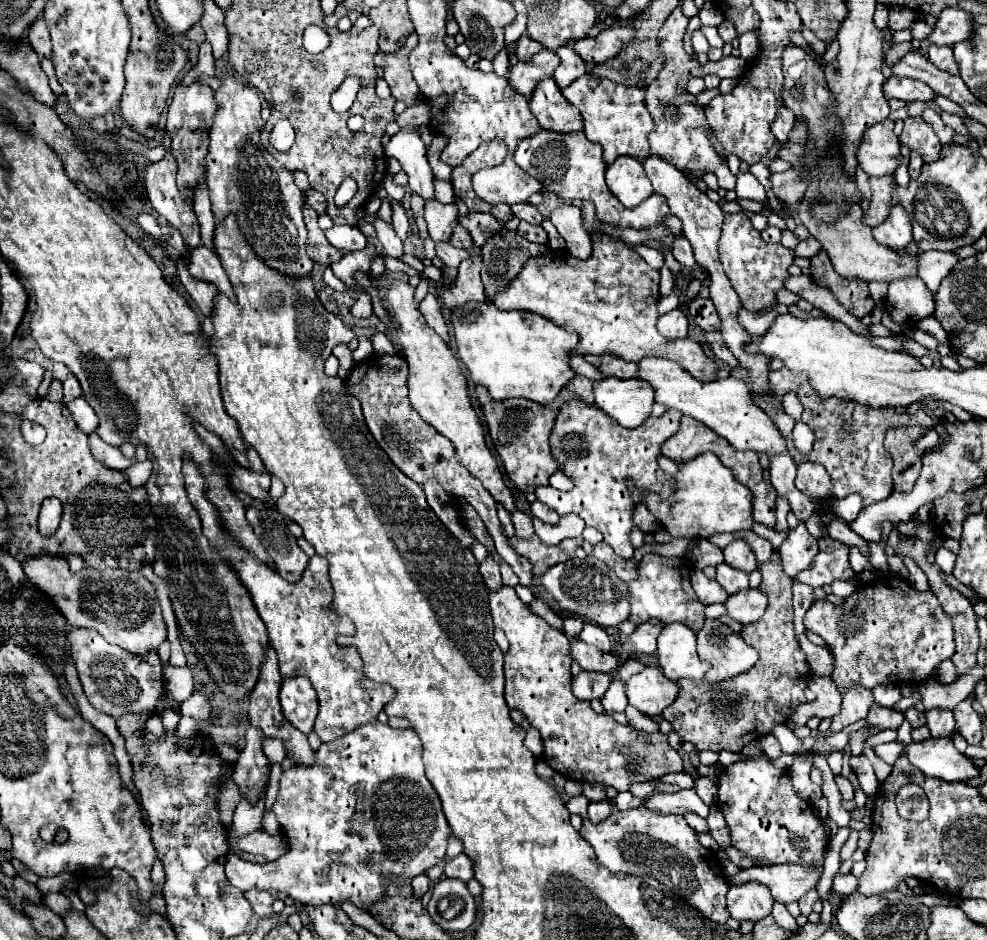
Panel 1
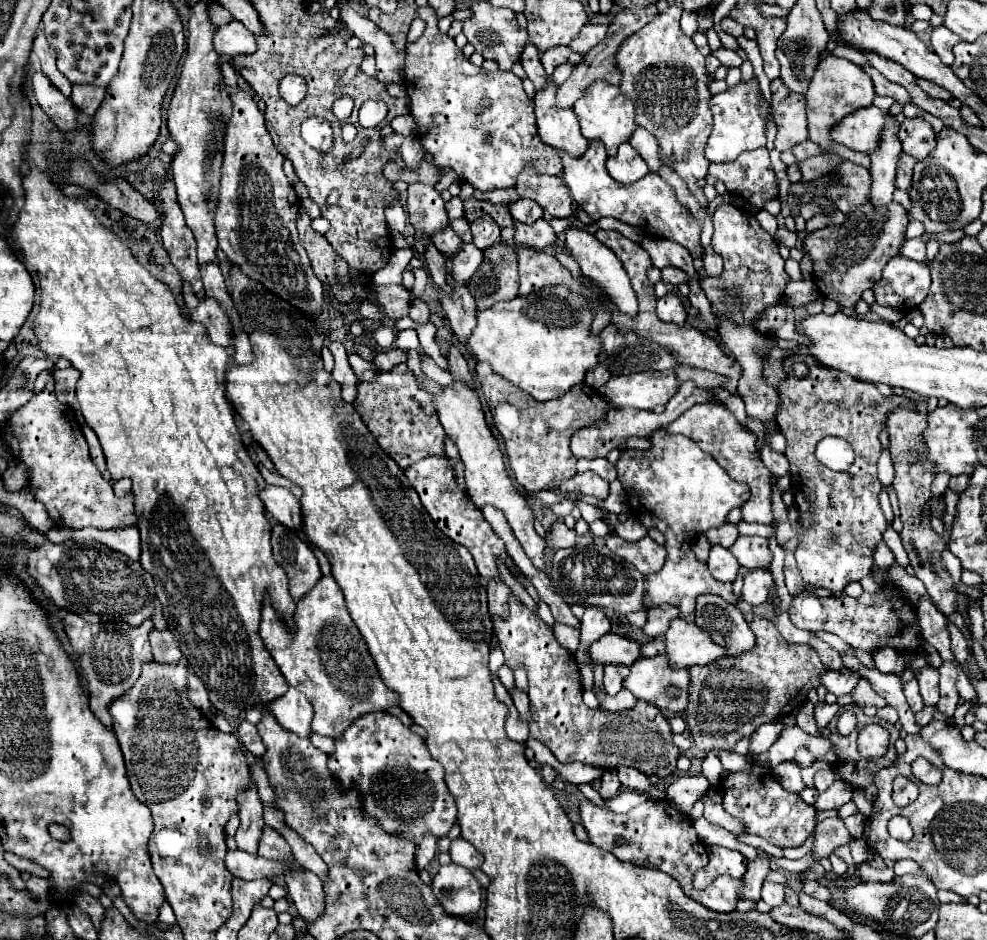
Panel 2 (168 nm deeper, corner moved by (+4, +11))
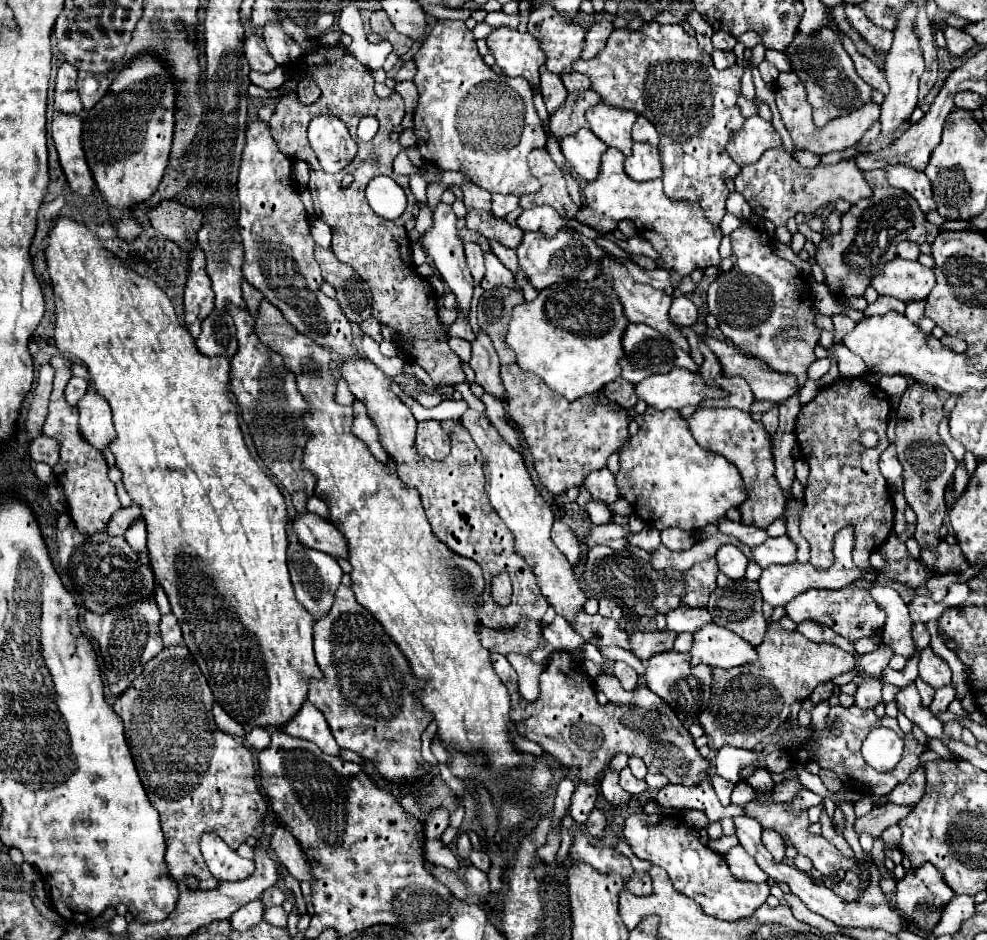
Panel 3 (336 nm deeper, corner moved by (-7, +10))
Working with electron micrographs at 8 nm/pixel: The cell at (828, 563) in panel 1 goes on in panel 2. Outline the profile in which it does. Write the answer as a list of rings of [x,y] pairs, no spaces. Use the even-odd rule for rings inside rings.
[[[810,355],[786,357],[782,361],[782,369],[788,375],[778,387],[782,407],[780,419],[776,421],[780,423],[780,431],[786,435],[784,455],[792,469],[792,493],[800,521],[806,527],[806,535],[794,557],[806,583],[836,593],[848,583],[866,577],[874,563],[872,553],[888,527],[878,503],[878,495],[882,491],[882,483],[876,473],[876,461],[882,453],[878,435],[884,429],[888,415],[896,407],[910,407],[912,401],[898,395],[886,399],[872,383],[860,383],[842,371],[832,371]],[[796,359],[810,367],[810,373],[804,379],[796,379],[792,375],[792,363]],[[826,435],[842,437],[852,445],[856,459],[850,465],[850,471],[832,471],[814,457],[816,443]]]

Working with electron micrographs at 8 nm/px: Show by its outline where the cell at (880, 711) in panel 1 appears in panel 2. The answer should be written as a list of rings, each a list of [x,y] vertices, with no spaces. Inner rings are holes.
[[[860,679],[858,681],[856,689],[852,691],[852,697],[854,697],[854,703],[858,707],[868,707],[868,705],[872,705],[876,709],[886,707],[886,699],[880,697],[876,691],[872,691],[872,687],[870,687],[870,683],[866,679]]]

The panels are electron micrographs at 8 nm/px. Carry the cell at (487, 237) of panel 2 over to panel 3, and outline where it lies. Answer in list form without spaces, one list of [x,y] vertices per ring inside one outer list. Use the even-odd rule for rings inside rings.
[[[491,242],[491,252],[493,252],[493,254],[499,258],[499,262],[501,262],[505,268],[509,268],[511,272],[517,272],[517,270],[519,270],[515,250],[511,250],[511,248],[503,248],[501,244]]]

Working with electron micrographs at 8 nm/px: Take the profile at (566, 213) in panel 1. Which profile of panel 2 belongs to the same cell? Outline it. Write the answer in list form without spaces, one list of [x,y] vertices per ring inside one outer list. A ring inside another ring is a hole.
[[[576,225],[566,227],[564,233],[566,233],[566,247],[570,249],[570,255],[578,261],[582,273],[586,277],[590,277],[592,281],[600,283],[600,287],[604,287],[604,291],[608,291],[608,295],[612,295],[612,299],[616,299],[616,305],[620,307],[620,311],[624,311],[628,315],[634,315],[636,313],[636,295],[632,291],[630,277],[626,275],[622,263],[616,259],[614,251],[608,251],[608,247],[604,247],[600,241],[596,241],[592,233],[582,231]]]

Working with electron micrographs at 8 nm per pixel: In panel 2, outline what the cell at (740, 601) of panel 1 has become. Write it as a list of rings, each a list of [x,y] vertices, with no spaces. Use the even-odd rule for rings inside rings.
[[[752,569],[746,577],[744,577],[744,589],[742,589],[742,599],[746,603],[750,603],[752,607],[762,605],[766,601],[766,597],[772,593],[772,575],[764,569]]]

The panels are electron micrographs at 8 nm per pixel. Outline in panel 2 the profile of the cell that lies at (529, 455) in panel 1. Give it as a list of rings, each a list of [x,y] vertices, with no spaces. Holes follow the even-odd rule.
[[[488,363],[476,365],[476,377],[484,391],[484,399],[492,413],[494,425],[506,443],[506,455],[516,481],[528,491],[542,491],[558,487],[562,481],[576,473],[576,457],[570,451],[570,437],[584,425],[596,423],[608,411],[608,403],[590,389],[586,383],[576,383],[568,393],[558,399],[540,403],[528,393],[512,387],[506,379],[500,379]]]

